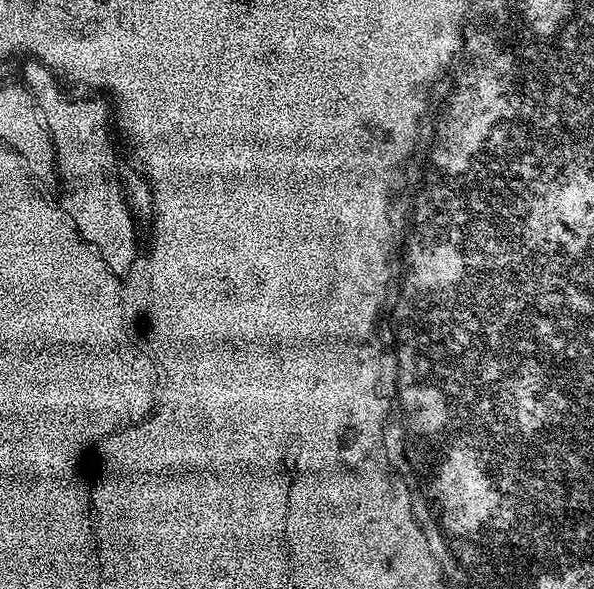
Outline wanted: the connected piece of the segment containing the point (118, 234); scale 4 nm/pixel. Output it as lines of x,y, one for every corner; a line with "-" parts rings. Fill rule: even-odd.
23,62
26,63
20,69
21,81
34,94
54,145
57,193
62,213
74,225
83,243
91,248
97,247
98,238
114,238
110,242
110,250
114,254
105,255
104,261
107,270
122,276
134,266
134,257
138,254
138,230
134,227
130,206
122,195
122,182
118,179
118,150
114,147
111,103
102,96
73,98
62,91
63,83
56,80
54,71
43,62
-
62,110
70,111
63,122
58,122
62,118
-
90,110
98,110
98,118
90,114

